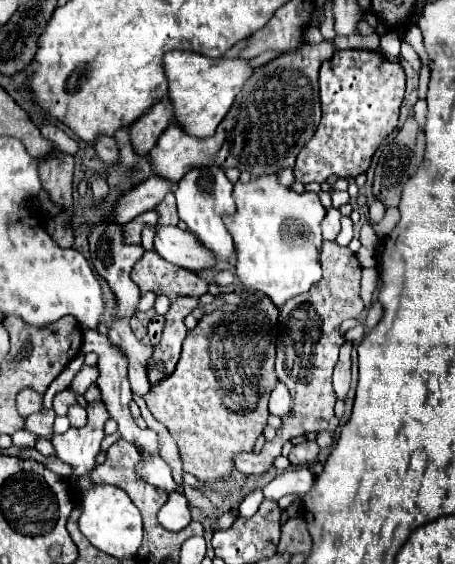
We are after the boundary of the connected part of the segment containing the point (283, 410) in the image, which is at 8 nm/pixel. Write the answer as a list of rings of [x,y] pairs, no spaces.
[[[279,383],[275,387],[275,391],[271,391],[269,413],[275,417],[285,417],[289,411],[291,411],[291,395],[289,395],[287,387],[283,387],[283,383]]]

